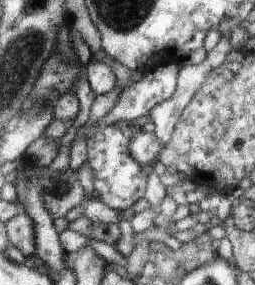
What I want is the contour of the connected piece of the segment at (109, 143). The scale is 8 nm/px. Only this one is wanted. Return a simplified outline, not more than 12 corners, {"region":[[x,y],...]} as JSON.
{"region":[[105,124],[88,137],[93,188],[126,211],[150,175],[132,152],[143,126]]}

